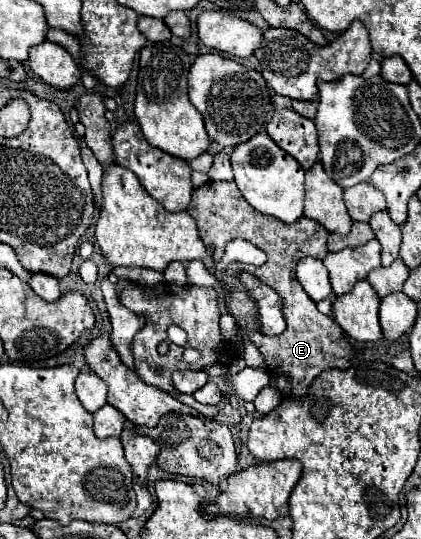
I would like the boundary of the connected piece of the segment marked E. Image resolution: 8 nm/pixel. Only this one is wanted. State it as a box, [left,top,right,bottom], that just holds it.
[189,182,353,398]

